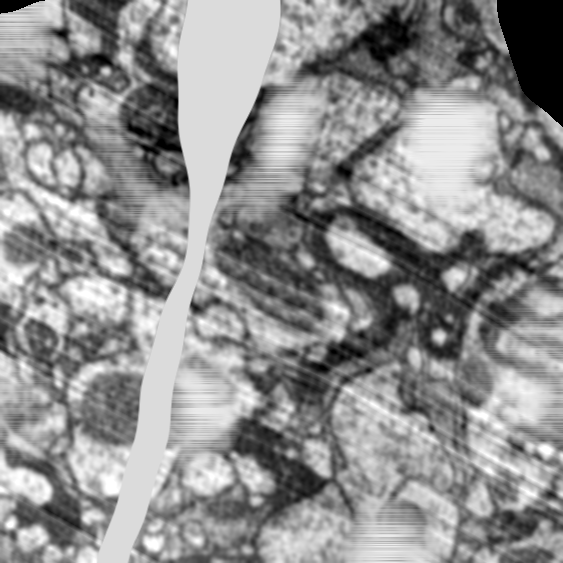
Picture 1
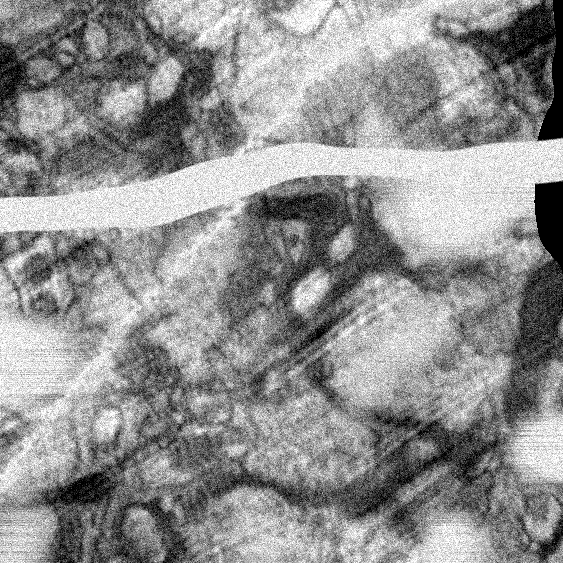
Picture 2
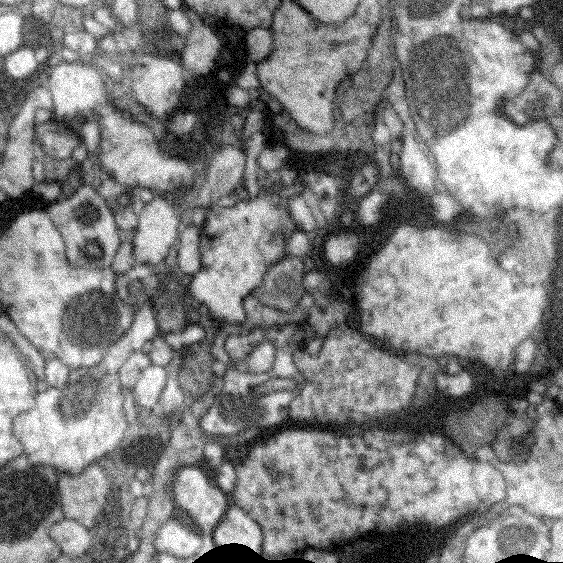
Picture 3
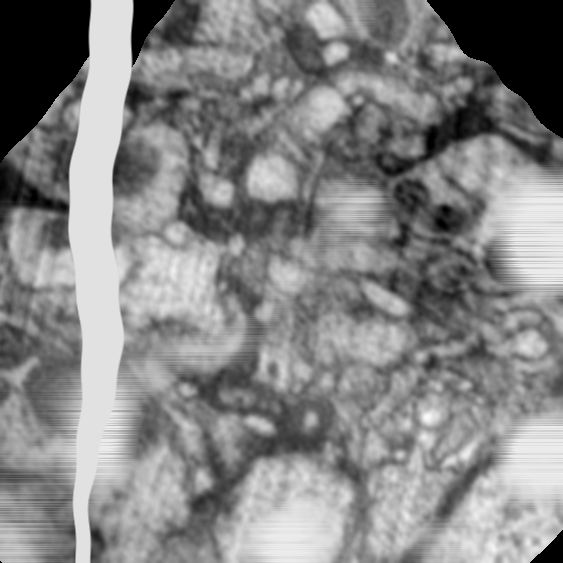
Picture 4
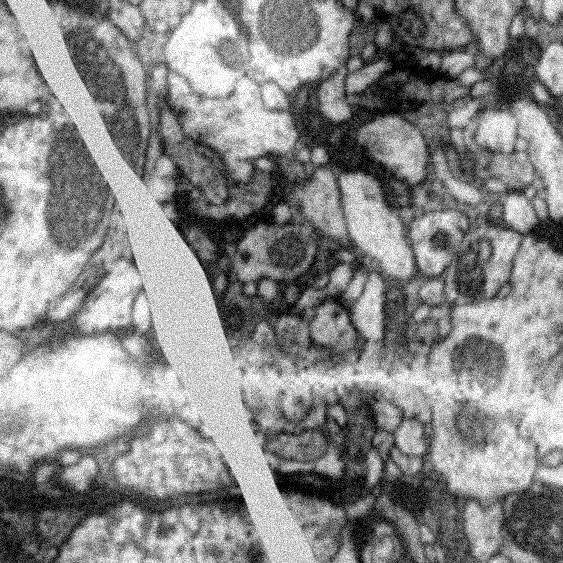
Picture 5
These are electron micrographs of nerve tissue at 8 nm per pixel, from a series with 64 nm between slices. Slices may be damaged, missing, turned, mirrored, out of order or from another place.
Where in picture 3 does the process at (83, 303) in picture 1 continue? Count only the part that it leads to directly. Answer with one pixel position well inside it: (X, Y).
(157, 231)

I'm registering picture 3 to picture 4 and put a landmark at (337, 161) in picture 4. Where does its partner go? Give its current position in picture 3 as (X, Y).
(101, 139)

